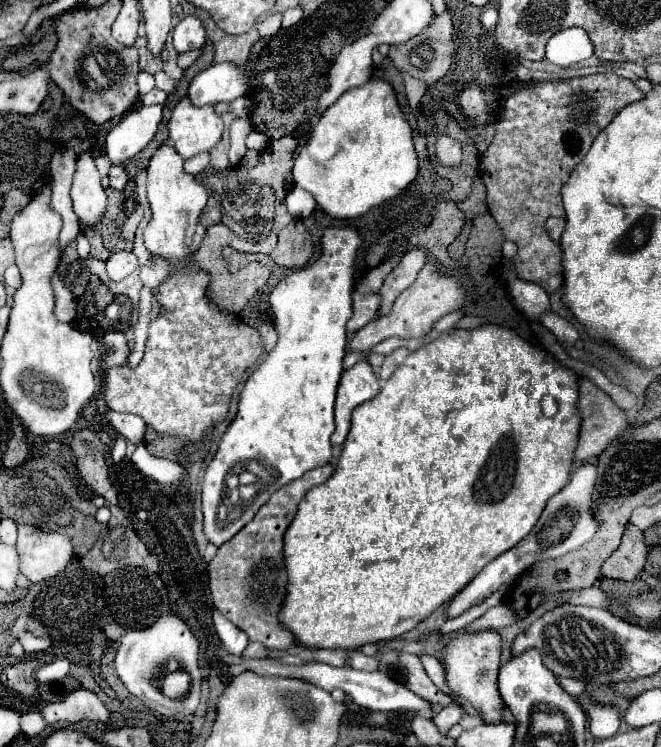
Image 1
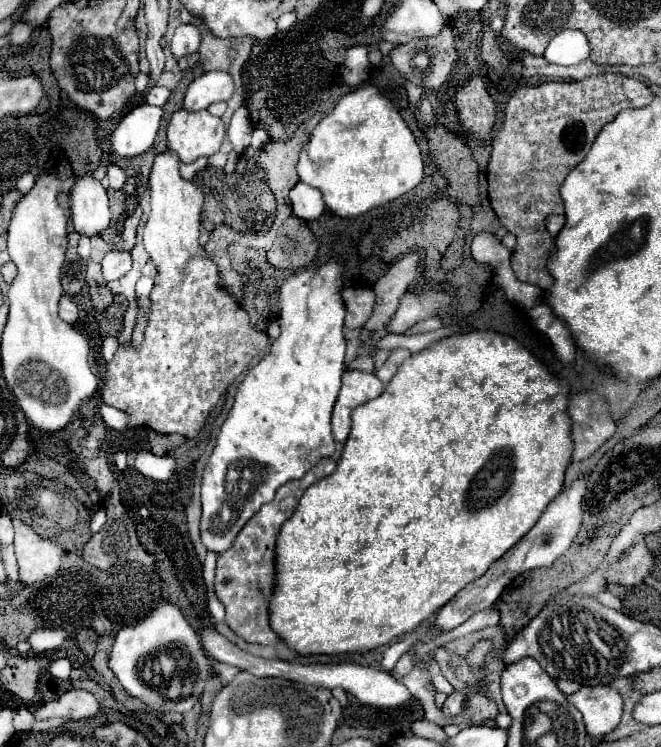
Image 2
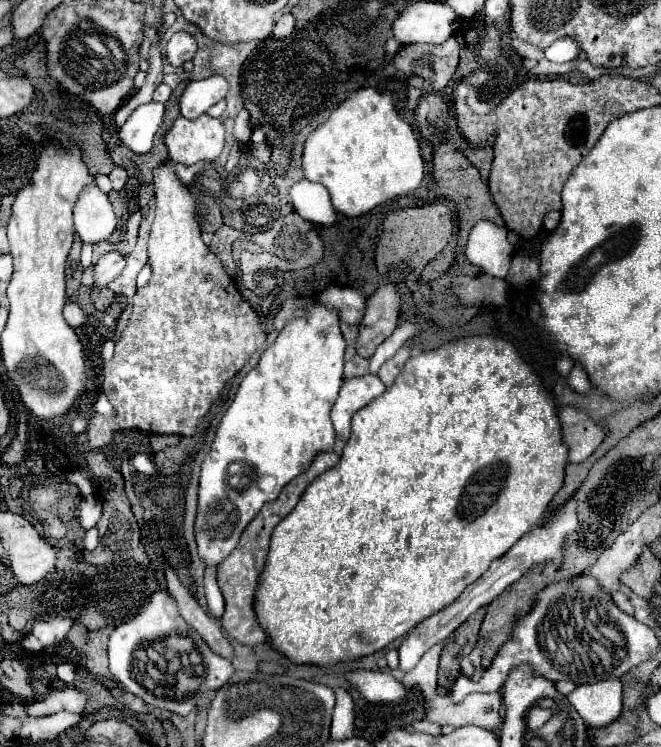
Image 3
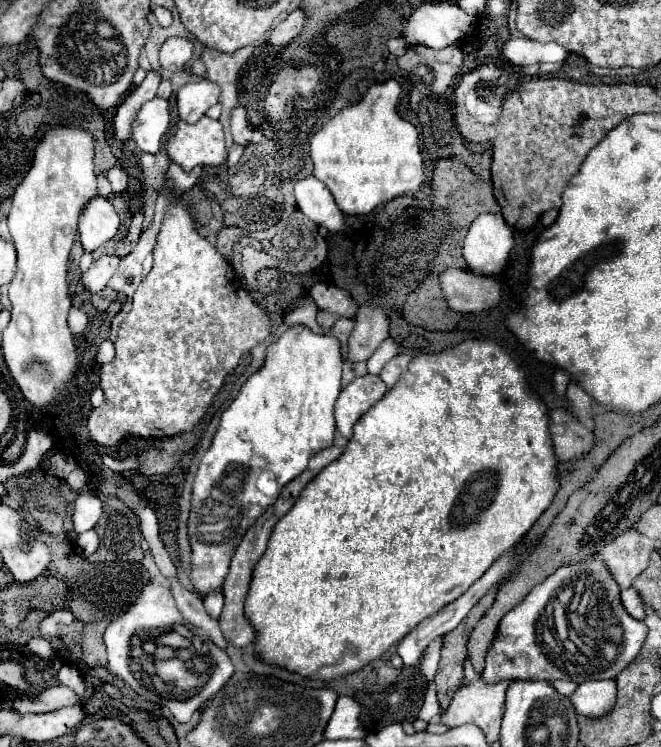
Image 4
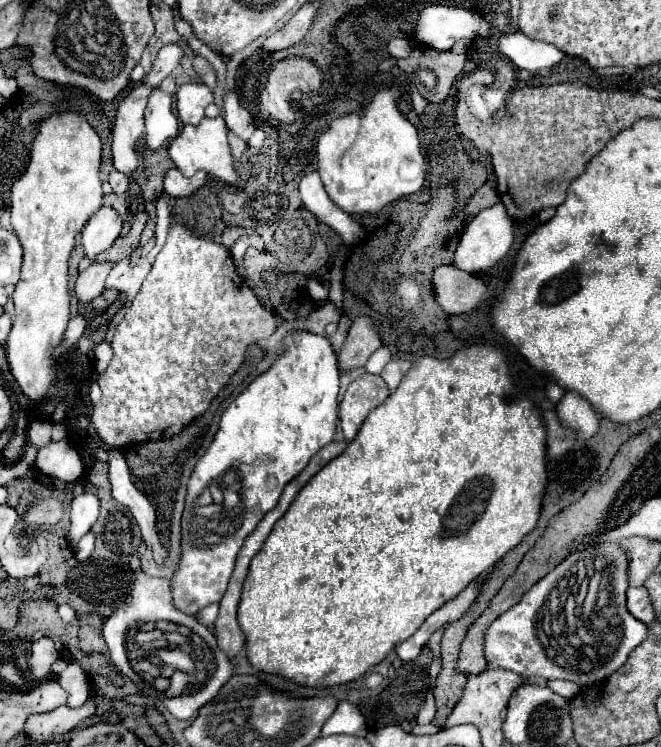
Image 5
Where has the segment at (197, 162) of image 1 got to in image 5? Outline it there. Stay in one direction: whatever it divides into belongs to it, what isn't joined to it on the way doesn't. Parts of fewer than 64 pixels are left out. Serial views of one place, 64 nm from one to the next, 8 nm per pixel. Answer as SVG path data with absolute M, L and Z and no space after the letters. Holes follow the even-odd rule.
M170 168L164 180L164 190L176 198L194 194L206 182L206 172L196 172L194 176L186 178L178 168Z

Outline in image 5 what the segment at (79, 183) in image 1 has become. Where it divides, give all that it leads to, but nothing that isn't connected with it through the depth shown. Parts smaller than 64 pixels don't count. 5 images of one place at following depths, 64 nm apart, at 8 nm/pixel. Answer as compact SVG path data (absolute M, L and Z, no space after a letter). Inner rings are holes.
M100 206L98 212L82 228L82 246L86 256L94 260L96 254L110 248L112 242L118 238L120 230L122 230L120 216L110 206Z

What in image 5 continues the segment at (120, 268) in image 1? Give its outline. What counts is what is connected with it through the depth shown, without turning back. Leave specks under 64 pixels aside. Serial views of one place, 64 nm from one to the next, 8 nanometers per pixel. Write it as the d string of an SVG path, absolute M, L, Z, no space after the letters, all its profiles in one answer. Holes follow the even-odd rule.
M108 260L106 262L92 262L88 266L88 270L80 272L80 276L76 280L76 288L74 288L76 298L86 304L86 302L92 302L96 296L100 296L110 270L112 270L112 264Z

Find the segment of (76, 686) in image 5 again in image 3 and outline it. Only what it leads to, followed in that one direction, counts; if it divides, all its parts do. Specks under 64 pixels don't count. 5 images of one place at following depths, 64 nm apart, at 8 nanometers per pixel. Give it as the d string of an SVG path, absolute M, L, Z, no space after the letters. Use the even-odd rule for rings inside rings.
M62 662L62 664L56 665L56 674L57 677L66 682L66 684L72 684L74 680L74 668L68 664L68 662Z

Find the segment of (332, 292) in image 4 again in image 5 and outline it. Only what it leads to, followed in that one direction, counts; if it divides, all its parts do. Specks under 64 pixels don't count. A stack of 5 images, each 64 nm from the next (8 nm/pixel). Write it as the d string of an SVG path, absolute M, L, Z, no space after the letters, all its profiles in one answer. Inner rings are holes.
M314 278L308 279L308 294L312 296L312 300L316 300L316 302L326 302L328 300L328 288L324 288L320 281Z

